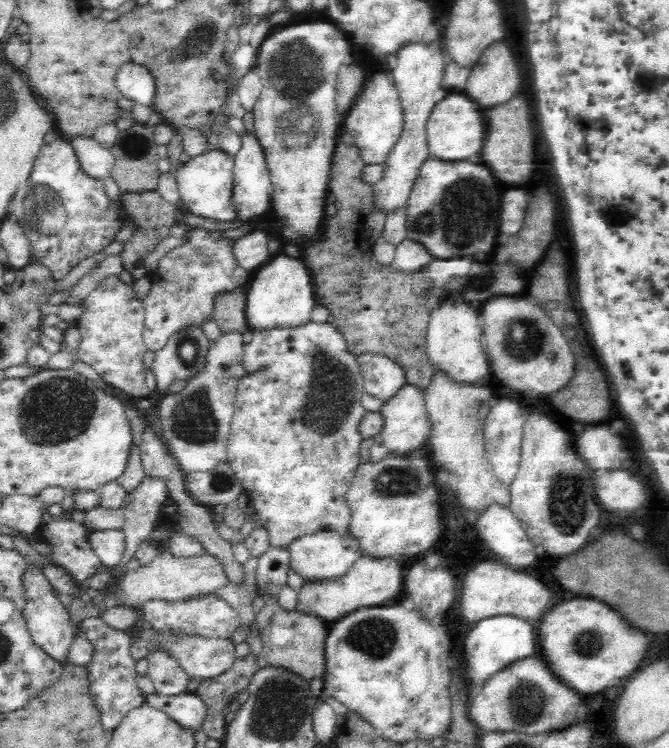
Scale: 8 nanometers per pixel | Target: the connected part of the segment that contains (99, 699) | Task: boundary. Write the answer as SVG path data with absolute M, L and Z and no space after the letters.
M99 616L81 621L84 636L93 644L92 660L86 665L88 669L89 691L94 704L101 714L101 724L106 731L113 731L128 711L138 708L147 700L138 688L136 679L136 660L130 652L131 638L125 631L109 627Z

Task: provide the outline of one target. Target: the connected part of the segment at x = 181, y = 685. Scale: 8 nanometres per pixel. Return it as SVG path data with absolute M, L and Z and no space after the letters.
M148 651L147 660L147 675L153 680L158 695L176 696L188 691L187 684L191 678L169 652Z

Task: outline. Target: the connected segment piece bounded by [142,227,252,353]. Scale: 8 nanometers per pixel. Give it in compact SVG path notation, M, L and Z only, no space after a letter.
M189 227L184 235L186 240L182 245L177 246L174 249L170 249L160 260L157 268L149 275L151 280L151 288L147 296L142 300L145 306L145 328L144 328L144 343L146 344L147 351L152 351L154 353L158 352L168 344L168 340L172 338L172 335L176 332L180 332L181 329L185 329L186 326L195 326L196 328L201 328L208 321L208 319L214 319L214 303L216 297L220 293L231 293L236 289L246 289L248 282L252 276L252 272L244 270L236 260L234 253L232 252L233 244L236 239L227 237L223 235L223 232L209 231L200 227Z

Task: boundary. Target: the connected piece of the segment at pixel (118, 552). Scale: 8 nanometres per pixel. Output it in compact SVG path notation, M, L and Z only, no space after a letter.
M121 530L90 531L88 543L100 562L107 568L112 568L122 560L125 550L125 534Z

